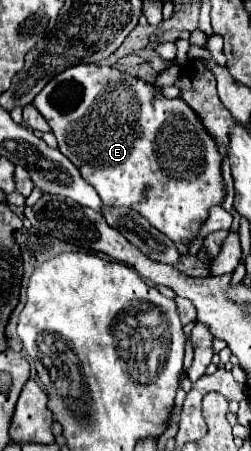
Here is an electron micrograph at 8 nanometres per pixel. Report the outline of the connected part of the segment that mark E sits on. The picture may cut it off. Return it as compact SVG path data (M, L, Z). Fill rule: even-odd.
M81 63L55 75L35 97L33 105L51 125L59 141L59 151L79 169L81 177L93 185L105 205L137 209L171 241L189 243L205 223L209 207L223 203L221 155L217 153L213 137L205 133L197 115L181 99L165 99L157 87L113 67ZM145 185L151 185L147 193Z

